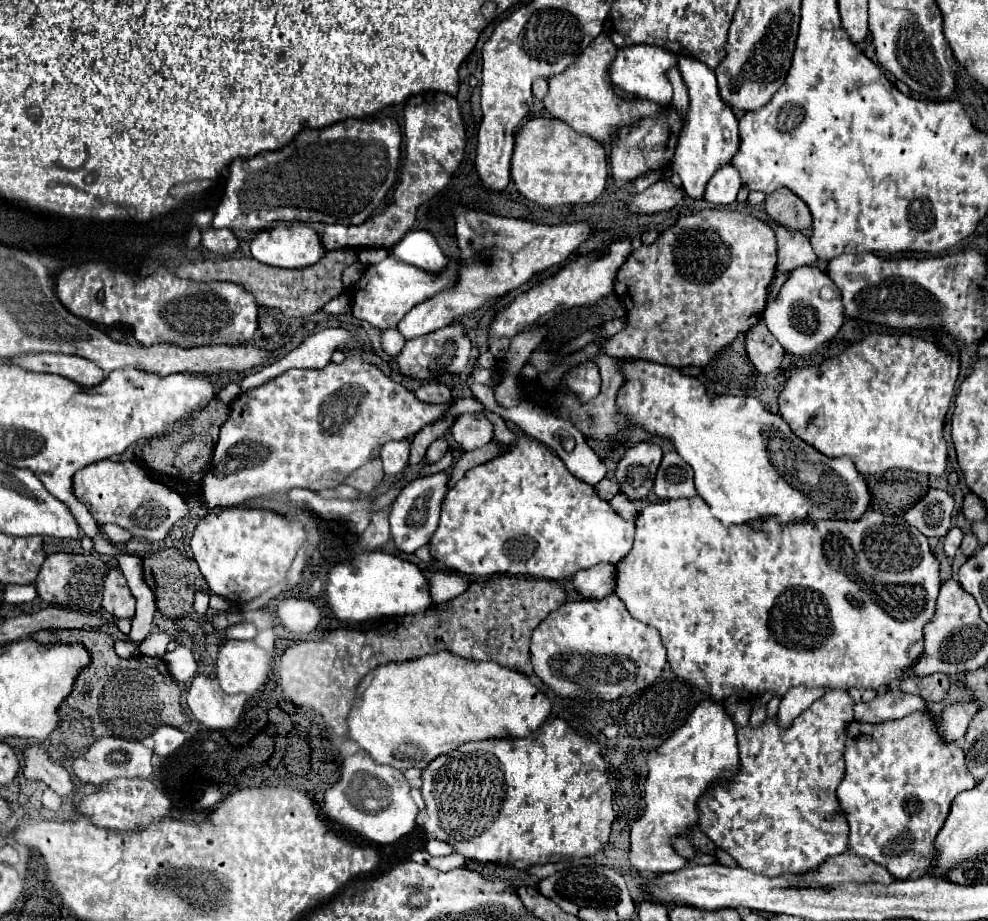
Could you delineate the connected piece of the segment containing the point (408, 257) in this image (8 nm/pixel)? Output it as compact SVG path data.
M428 231L408 233L394 247L394 255L398 259L402 259L404 263L420 267L420 269L424 269L428 273L440 273L440 271L444 271L444 267L448 263L442 249L438 247L434 235L428 233Z

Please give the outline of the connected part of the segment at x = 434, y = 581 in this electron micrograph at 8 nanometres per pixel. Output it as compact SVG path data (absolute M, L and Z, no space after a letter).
M437 572L429 579L430 597L434 603L446 603L454 595L466 591L468 579L455 574Z

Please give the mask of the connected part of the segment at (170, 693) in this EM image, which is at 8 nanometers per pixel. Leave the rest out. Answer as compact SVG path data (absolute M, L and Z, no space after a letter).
M44 629L30 635L40 643L82 643L88 647L92 655L92 665L84 669L74 685L74 691L66 699L70 707L82 711L92 721L94 737L122 737L142 741L152 735L152 731L160 725L172 725L182 733L194 735L198 731L198 723L190 719L180 705L180 687L170 677L164 661L152 657L130 657L120 659L114 653L114 641L110 635L90 629Z

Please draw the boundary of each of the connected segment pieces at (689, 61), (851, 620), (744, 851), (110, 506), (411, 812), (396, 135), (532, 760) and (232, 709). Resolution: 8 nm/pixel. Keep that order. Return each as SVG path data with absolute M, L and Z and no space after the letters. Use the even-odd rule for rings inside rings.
M680 57L678 59L680 75L688 87L690 97L690 109L686 115L684 129L678 139L676 155L672 161L672 171L682 179L682 189L688 197L700 199L704 195L704 189L710 181L710 177L724 165L732 161L732 155L736 155L740 147L740 135L738 135L738 119L732 113L732 109L724 103L720 103L718 95L718 83L714 71L692 57Z
M698 495L696 497L690 497L690 499L676 499L676 501L658 501L658 503L650 503L646 505L642 511L640 511L640 517L638 517L638 525L636 525L636 541L634 541L634 547L632 551L616 565L618 567L618 579L616 579L616 595L624 601L626 609L630 611L630 615L646 625L652 625L660 631L660 637L662 637L662 643L666 645L668 649L668 663L672 667L672 671L696 685L698 689L702 689L706 695L714 697L714 699L728 699L730 695L736 695L736 693L766 693L766 691L774 691L774 695L784 695L790 687L796 687L796 685L806 685L806 687L826 687L826 689L850 689L850 687L872 687L872 689L878 689L880 685L886 685L886 683L894 683L896 679L900 679L904 675L904 669L912 667L914 661L922 655L922 629L924 625L932 619L934 615L934 609L936 609L936 599L938 599L938 591L940 591L940 563L938 559L932 555L930 547L928 547L928 539L924 535L920 535L920 531L916 531L916 527L908 525L900 515L882 515L882 513L876 513L876 511L868 511L860 521L818 521L818 523L790 523L790 525L782 525L782 523L776 523L776 519L768 519L768 521L756 521L756 523L744 523L744 525L722 525L718 519L714 519L710 513L708 513L708 505L704 503L704 499L700 499ZM854 573L866 573L868 575L868 581L860 581L856 579ZM880 583L880 597L890 597L890 613L880 605L876 603L872 597L870 597L870 587L878 585Z
M828 691L786 729L778 725L776 715L768 717L760 727L738 727L740 771L736 779L708 787L696 805L700 807L698 827L740 867L760 875L798 875L820 867L832 855L848 851L848 821L840 811L836 787L844 777L844 739L846 725L854 719L852 707L854 699L848 691Z
M106 459L80 469L74 475L74 495L88 507L96 521L116 523L128 529L132 537L146 541L166 539L172 525L188 513L188 507L178 493L148 479L142 468L131 460Z
M358 751L344 759L340 781L324 791L322 813L328 821L364 837L366 841L390 845L414 829L418 807L410 797L410 783L400 771L374 763L366 751Z
M392 117L386 119L346 119L338 127L302 129L292 143L282 149L260 153L252 159L234 159L230 163L230 175L224 189L224 197L214 215L214 229L230 229L242 239L252 239L264 225L282 221L298 223L340 223L340 225L360 225L372 213L376 213L398 175L400 163L400 127Z
M554 719L550 723L544 723L538 727L538 731L530 733L524 739L486 739L480 743L464 743L450 755L442 755L440 759L434 759L424 771L422 771L422 797L426 801L426 831L432 833L436 839L446 841L454 847L456 853L476 861L476 863L494 863L494 865L510 865L516 869L526 869L530 865L546 865L546 863L560 863L570 859L582 859L582 857L594 857L610 837L610 827L614 821L614 809L612 809L612 789L606 775L606 763L600 757L600 745L588 741L586 737L580 737L566 721Z
M196 675L188 691L188 707L194 717L212 731L232 729L248 701L248 695L226 695L214 677Z

